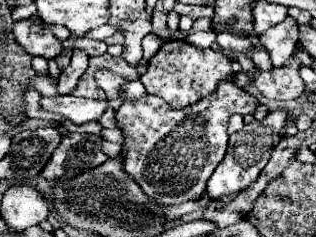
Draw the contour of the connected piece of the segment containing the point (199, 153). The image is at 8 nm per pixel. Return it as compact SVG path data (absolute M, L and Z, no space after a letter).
M232 81L220 83L216 93L182 109L172 109L162 97L156 97L156 95L130 99L114 115L114 121L118 123L118 129L124 135L124 143L122 143L124 171L132 175L134 181L142 187L142 191L148 195L148 199L158 205L178 205L184 201L198 201L206 191L206 181L214 173L214 167L218 167L218 163L222 161L222 155L226 153L228 119L234 113L254 113L256 105L258 105L258 99L238 89Z

